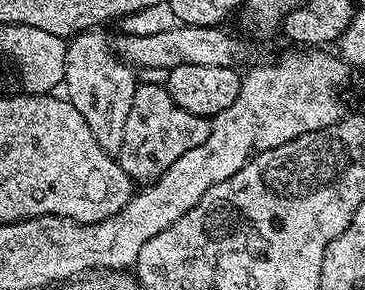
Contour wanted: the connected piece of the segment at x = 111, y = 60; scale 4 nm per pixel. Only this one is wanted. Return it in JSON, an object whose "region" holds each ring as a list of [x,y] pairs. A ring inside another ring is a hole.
{"region":[[[102,29],[80,30],[67,42],[64,78],[65,97],[68,102],[85,116],[85,124],[101,148],[112,156],[121,152],[121,140],[125,140],[125,120],[133,104],[136,71],[113,49],[113,42],[103,35]]]}

